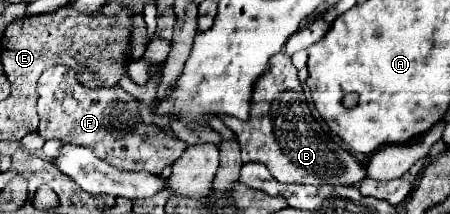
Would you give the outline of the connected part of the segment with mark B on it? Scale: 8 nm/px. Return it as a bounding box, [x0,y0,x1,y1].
[224,53,366,185]

